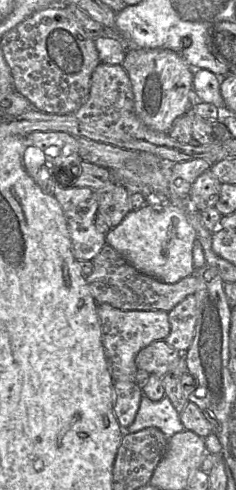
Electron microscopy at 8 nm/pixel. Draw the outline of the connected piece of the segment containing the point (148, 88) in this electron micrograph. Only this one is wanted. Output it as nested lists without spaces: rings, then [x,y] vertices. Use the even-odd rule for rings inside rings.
[[[138,47],[127,48],[122,67],[132,85],[136,115],[150,129],[168,133],[176,118],[186,114],[190,107],[194,69],[172,50]]]

